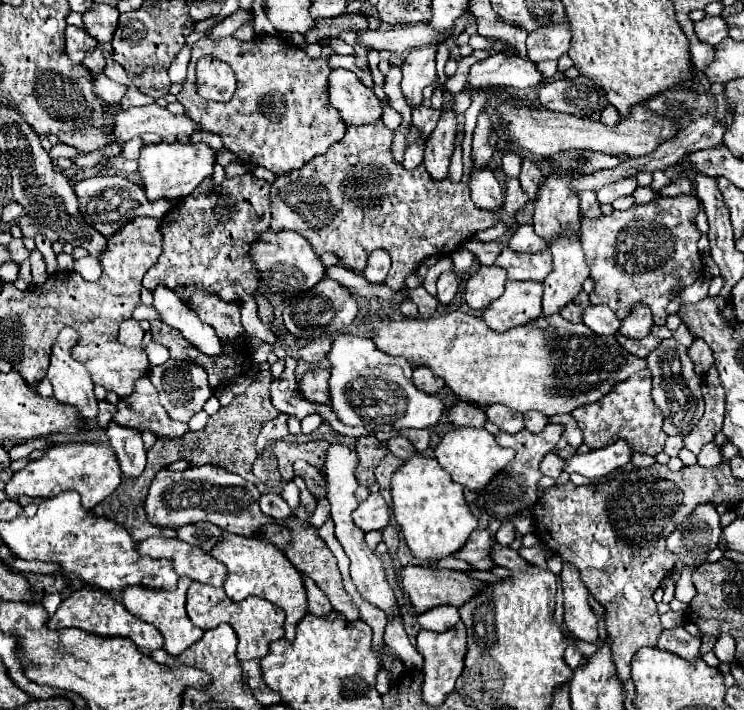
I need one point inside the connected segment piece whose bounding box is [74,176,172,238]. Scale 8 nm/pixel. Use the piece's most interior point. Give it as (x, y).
(108, 202)

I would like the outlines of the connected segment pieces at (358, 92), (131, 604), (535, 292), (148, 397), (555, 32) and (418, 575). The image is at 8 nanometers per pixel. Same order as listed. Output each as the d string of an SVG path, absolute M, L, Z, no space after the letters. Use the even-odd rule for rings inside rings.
M334 68L328 76L328 98L346 124L370 124L382 116L380 100L372 88L346 68Z
M184 576L178 580L178 588L174 592L160 592L160 590L150 590L150 588L124 588L122 590L122 604L128 608L128 612L132 612L134 616L138 616L140 620L156 626L160 630L160 634L164 636L164 650L172 656L178 656L180 652L184 652L188 646L192 646L194 642L200 640L200 636L204 634L200 628L196 628L188 614L186 614L186 590L190 586L190 578Z
M508 280L506 290L486 310L482 320L496 332L528 324L542 314L542 284L540 282L516 282Z
M144 374L130 396L122 398L118 404L118 412L114 414L114 422L122 426L132 426L142 430L152 430L156 436L178 438L182 436L188 426L174 422L166 410L158 402L158 392L152 386L148 374Z
M562 22L560 26L546 26L536 32L528 34L526 46L528 46L528 58L538 64L544 60L558 60L562 54L570 48L570 30L568 22Z
M404 566L398 572L402 590L408 594L414 610L418 614L440 606L440 604L450 604L460 608L460 604L468 602L474 596L474 588L476 592L484 586L478 580L472 580L470 576L466 576L466 572L458 572L458 570L440 570L440 568L424 568L424 566Z

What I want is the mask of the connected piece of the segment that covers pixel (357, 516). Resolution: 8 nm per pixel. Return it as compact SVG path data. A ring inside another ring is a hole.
M370 494L352 512L352 518L358 528L362 528L364 532L370 532L370 530L382 530L390 522L390 512L380 494Z

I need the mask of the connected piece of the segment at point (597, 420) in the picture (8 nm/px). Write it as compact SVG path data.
M644 370L620 382L616 388L612 388L612 392L608 392L608 396L602 396L598 404L584 404L572 410L572 418L578 422L584 434L584 444L588 444L592 450L598 450L616 442L620 436L630 442L634 452L644 452L650 456L660 454L666 442L666 432L662 430L664 416L656 408L650 390L652 390L652 374Z

